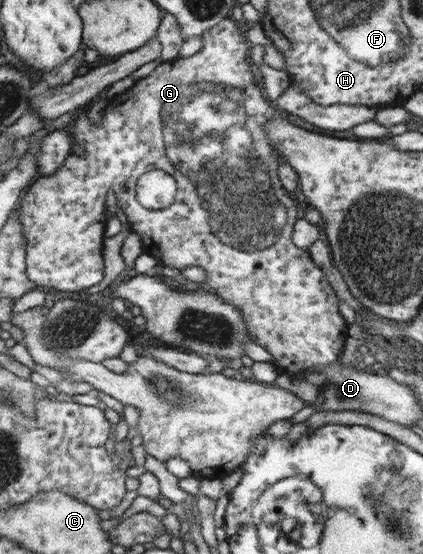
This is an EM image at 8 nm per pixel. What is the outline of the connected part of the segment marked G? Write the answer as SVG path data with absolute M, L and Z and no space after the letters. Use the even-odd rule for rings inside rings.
M233 18L221 19L215 26L200 34L202 45L199 52L187 58L177 57L171 61L160 62L146 77L138 79L130 87L121 91L119 96L109 100L105 114L102 115L102 120L97 125L89 123L87 113L82 113L80 110L77 112L74 117L76 125L73 129L73 136L77 146L81 146L85 150L83 158L72 153L63 163L59 172L49 176L39 176L22 198L22 213L19 220L23 226L23 236L27 238L27 274L35 285L51 287L57 291L71 292L75 295L103 282L106 279L106 260L103 257L103 238L105 238L105 222L107 222L105 202L107 202L109 190L113 190L119 200L120 207L128 218L129 225L140 236L144 247L150 255L155 256L157 262L163 266L177 268L179 271L186 266L202 267L207 275L207 280L204 283L213 290L214 295L221 297L227 304L232 304L233 307L240 310L248 335L257 346L263 348L271 356L271 365L277 374L285 372L288 376L310 375L316 372L320 366L333 364L335 360L340 359L339 354L343 351L346 323L338 311L338 298L334 294L333 286L326 280L321 268L311 261L306 250L301 250L291 243L293 226L298 223L299 216L303 216L303 212L299 212L299 200L295 198L295 195L282 187L281 181L278 179L277 160L280 157L279 153L275 152L266 133L263 132L264 124L270 118L280 116L275 113L275 104L271 104L271 99L268 99L267 92L264 91L256 64L251 62L252 44L251 40L248 40L243 33L245 28L244 24L236 22ZM151 169L161 169L165 174L170 174L178 186L174 201L165 209L147 209L138 201L136 192L138 180L146 172L151 172Z

